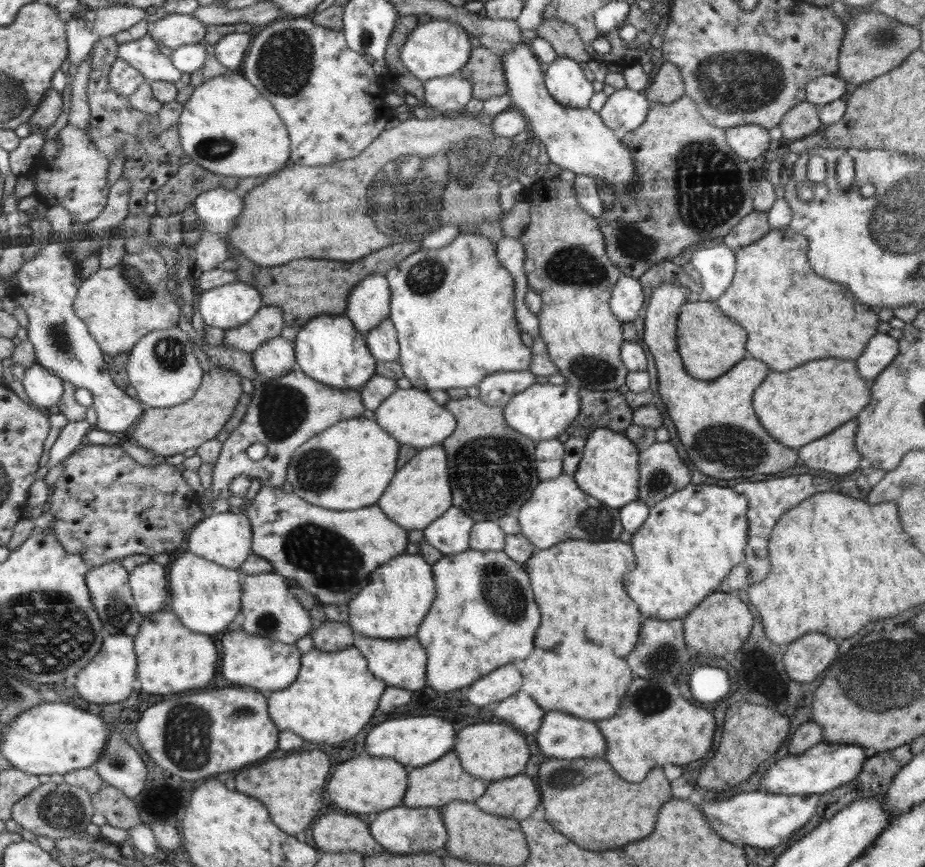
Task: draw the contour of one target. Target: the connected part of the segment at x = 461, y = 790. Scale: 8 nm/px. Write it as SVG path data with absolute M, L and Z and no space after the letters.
M454 750L430 764L411 769L409 774L406 794L402 801L402 805L408 808L434 807L440 809L453 800L474 803L486 792L488 785L485 780L478 780L478 777L468 774L462 768Z

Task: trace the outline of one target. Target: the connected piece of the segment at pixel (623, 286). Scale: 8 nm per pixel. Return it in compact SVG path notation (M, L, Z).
M621 275L612 289L609 305L618 320L633 322L644 306L644 299L640 281L633 276Z

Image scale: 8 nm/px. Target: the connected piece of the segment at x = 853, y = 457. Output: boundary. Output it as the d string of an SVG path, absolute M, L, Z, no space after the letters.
M857 420L842 424L834 432L826 434L826 470L828 473L848 474L859 468L862 459L855 445Z

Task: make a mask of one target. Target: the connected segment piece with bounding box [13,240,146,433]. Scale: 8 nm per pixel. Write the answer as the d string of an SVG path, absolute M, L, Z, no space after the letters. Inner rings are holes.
M56 240L50 241L13 276L17 279L17 301L29 318L28 340L33 344L38 364L53 370L64 381L69 380L76 388L87 388L92 393L93 406L97 412L95 428L110 433L124 432L131 424L139 421L146 406L130 397L113 380L101 345L85 321L74 314L73 302L83 280L78 278L78 265L68 257L69 254L66 245Z

